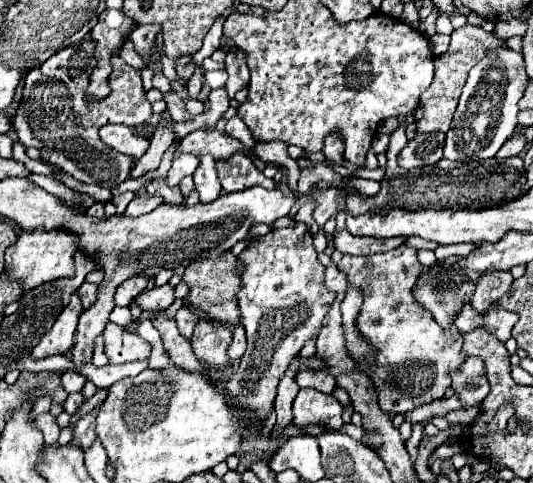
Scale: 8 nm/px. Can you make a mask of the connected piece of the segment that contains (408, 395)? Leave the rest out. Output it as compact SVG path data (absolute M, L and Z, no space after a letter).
M400 245L386 253L376 253L370 257L344 255L338 263L348 275L352 287L362 289L364 303L358 313L358 331L378 347L378 357L368 367L358 365L366 371L378 391L378 401L382 411L406 413L418 405L442 399L446 389L452 385L452 375L462 367L466 355L462 351L464 335L452 325L442 329L424 307L420 307L412 297L412 287L424 267L416 259L416 249L410 245Z

